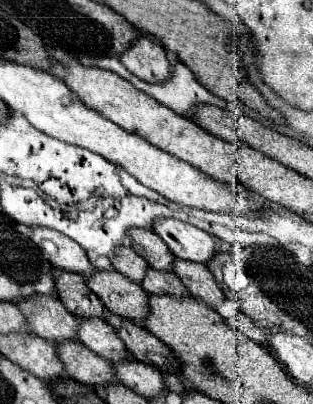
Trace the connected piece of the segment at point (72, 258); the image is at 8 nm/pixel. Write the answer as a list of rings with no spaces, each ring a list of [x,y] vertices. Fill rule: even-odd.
[[[29,227],[29,231],[31,231],[31,241],[41,249],[43,257],[53,267],[81,275],[89,271],[87,255],[73,239],[45,227]]]

